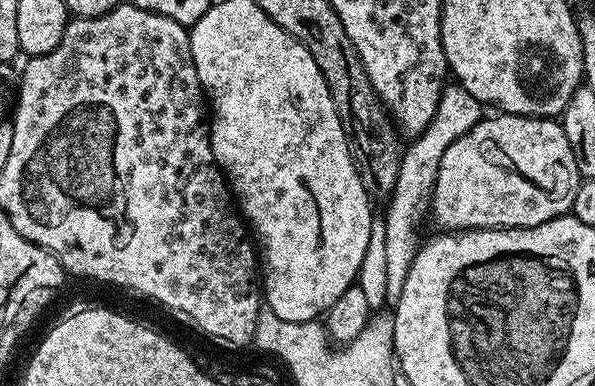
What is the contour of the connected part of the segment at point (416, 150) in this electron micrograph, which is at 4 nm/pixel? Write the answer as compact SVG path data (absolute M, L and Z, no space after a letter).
M447 83L441 91L439 105L431 124L417 138L410 140L402 150L399 173L396 174L395 189L389 196L383 213L385 225L386 264L387 264L387 295L386 304L396 307L402 297L403 285L407 273L417 255L419 238L417 239L417 221L421 213L421 203L430 198L432 189L437 182L439 165L443 153L451 143L465 135L484 118L485 107L477 98L472 97L458 83Z

